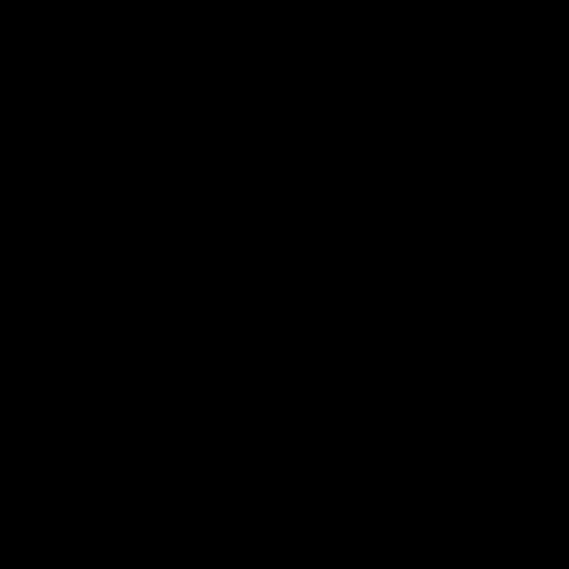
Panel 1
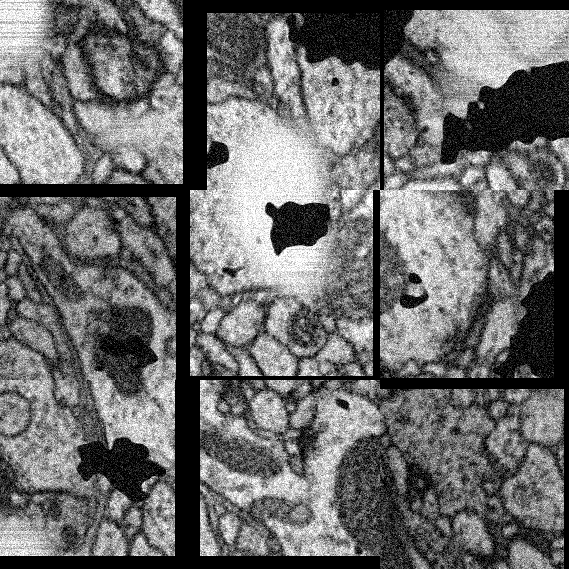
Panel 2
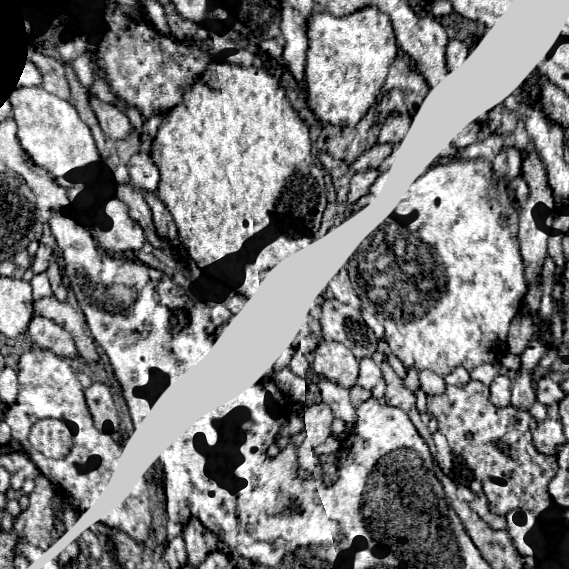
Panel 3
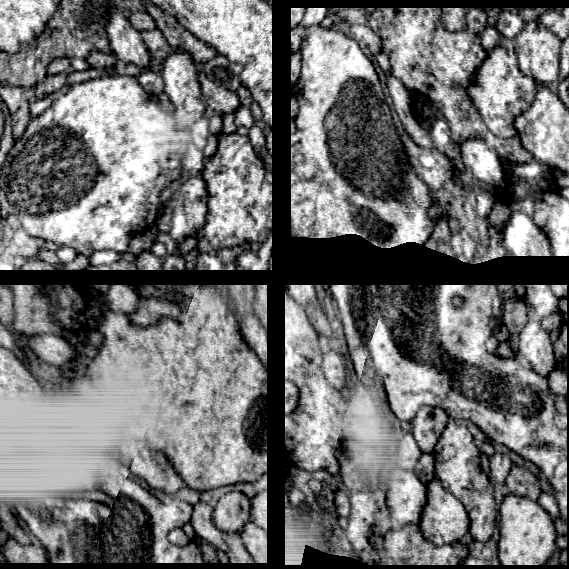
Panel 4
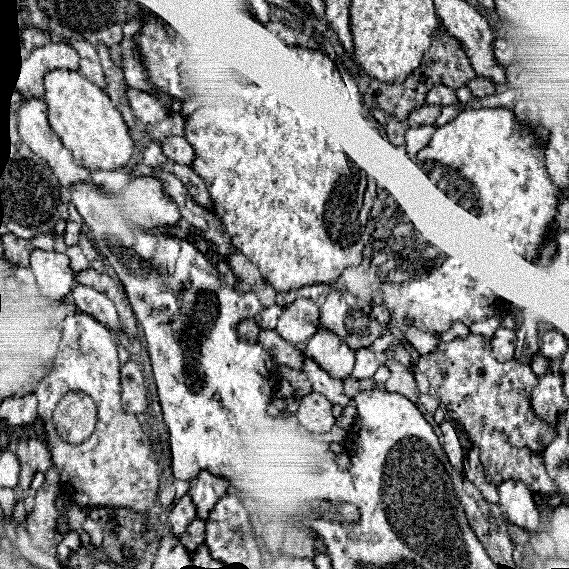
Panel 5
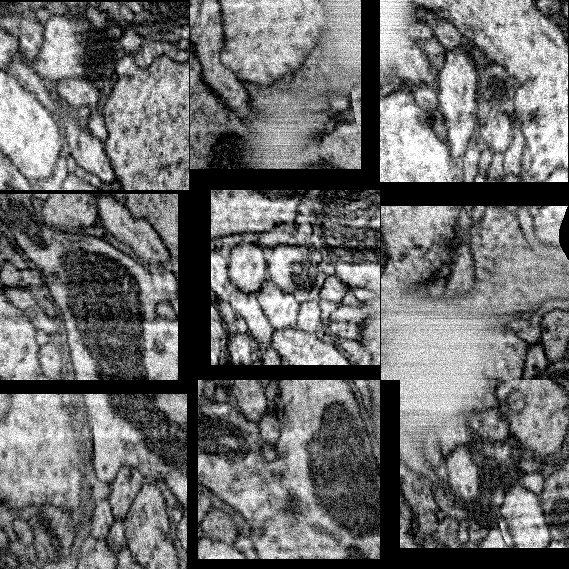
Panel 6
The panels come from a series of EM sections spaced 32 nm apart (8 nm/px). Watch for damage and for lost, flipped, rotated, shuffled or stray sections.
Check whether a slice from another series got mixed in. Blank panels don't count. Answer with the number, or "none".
none

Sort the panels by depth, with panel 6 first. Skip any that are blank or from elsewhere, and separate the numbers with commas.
6, 4, 2, 5, 3

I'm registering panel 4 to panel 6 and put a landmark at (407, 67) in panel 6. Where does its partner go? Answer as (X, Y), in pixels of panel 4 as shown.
(131, 54)

